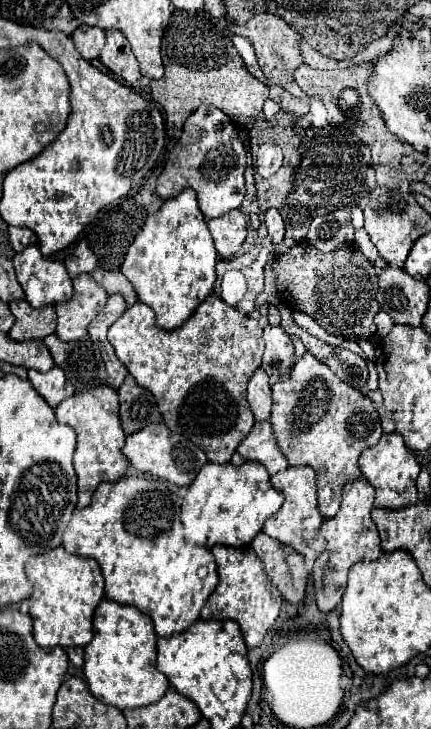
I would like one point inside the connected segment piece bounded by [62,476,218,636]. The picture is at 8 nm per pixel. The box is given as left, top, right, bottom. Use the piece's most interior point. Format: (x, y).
(132, 528)

